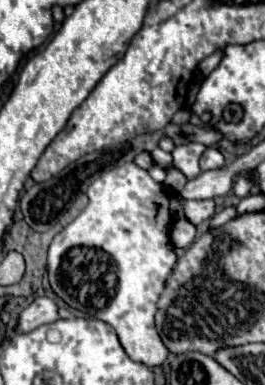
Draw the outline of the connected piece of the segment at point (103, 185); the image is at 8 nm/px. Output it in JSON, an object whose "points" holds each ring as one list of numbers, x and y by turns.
{"points":[[133,162,103,170,87,190,89,204,49,246,49,282,53,292,89,316,111,324,127,356,149,368,161,366,169,350,161,342,153,316,167,276,177,260,169,238,169,196,147,170]]}

